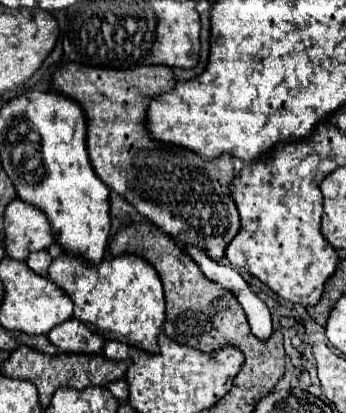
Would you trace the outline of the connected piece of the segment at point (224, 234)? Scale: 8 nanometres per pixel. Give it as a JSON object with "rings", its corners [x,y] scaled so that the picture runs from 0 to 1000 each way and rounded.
{"rings":[[[191,153],[150,182],[150,220],[220,245],[249,278],[249,356],[277,424],[474,564],[520,579],[520,588],[590,603],[613,632],[636,637],[659,588],[694,554],[694,525],[659,458],[676,433],[676,390],[642,375],[624,395],[601,395],[555,366],[497,361],[428,332],[416,278],[434,235],[497,211],[503,186],[491,162],[451,157],[335,172]]]}

